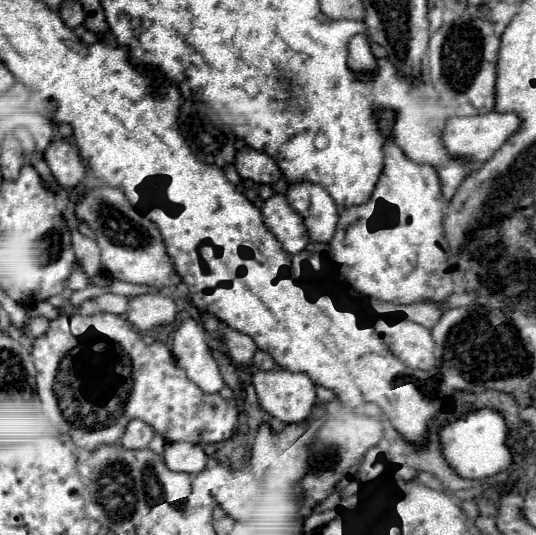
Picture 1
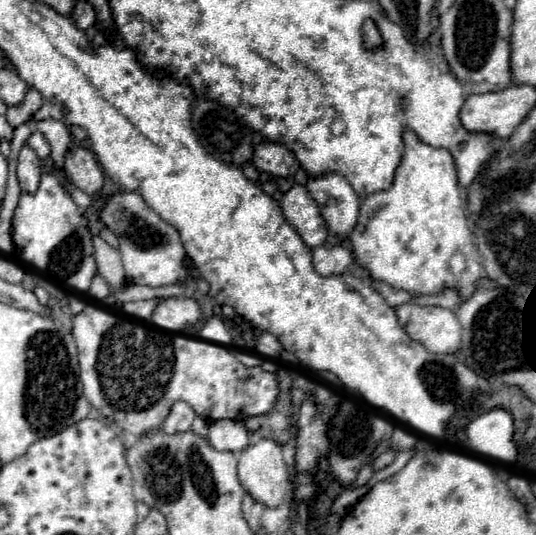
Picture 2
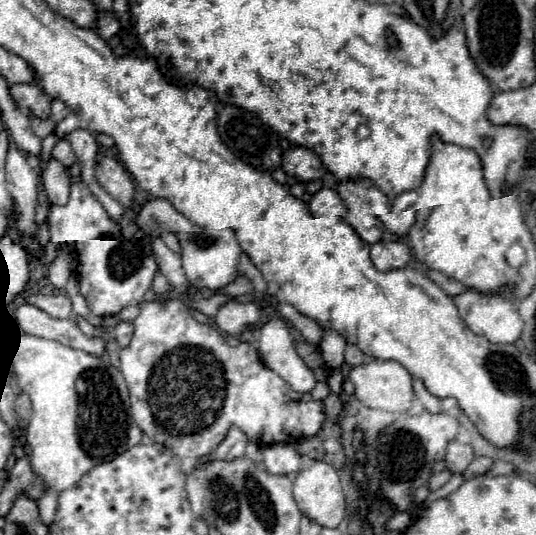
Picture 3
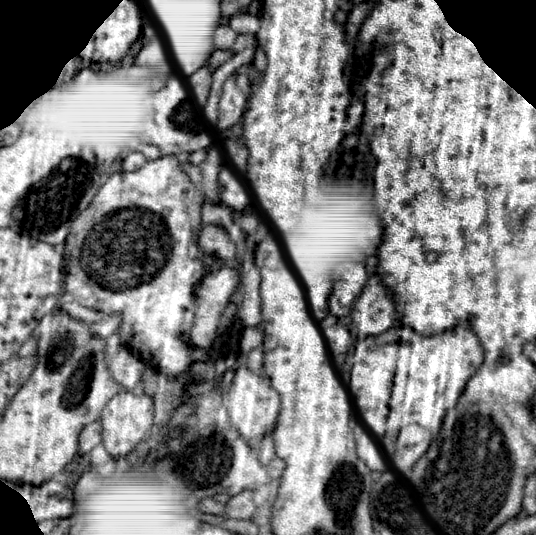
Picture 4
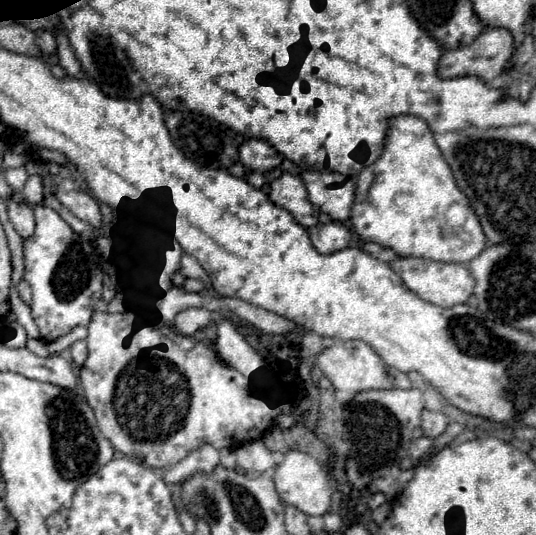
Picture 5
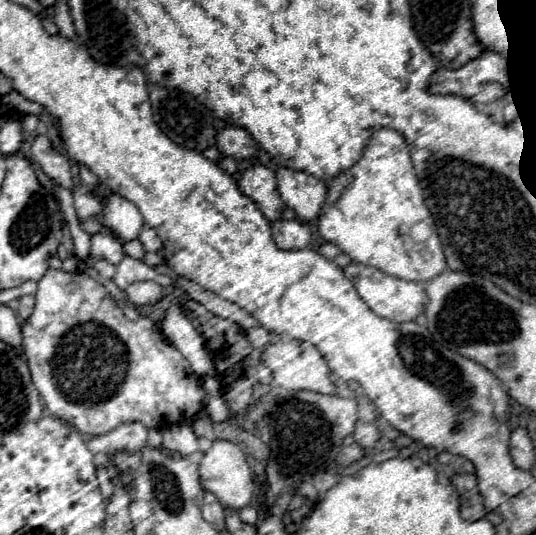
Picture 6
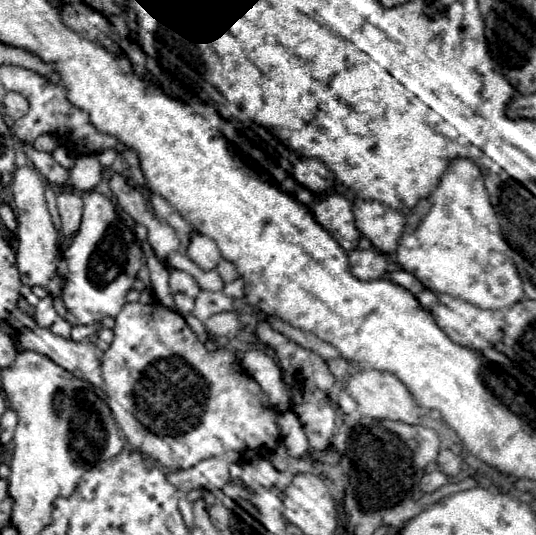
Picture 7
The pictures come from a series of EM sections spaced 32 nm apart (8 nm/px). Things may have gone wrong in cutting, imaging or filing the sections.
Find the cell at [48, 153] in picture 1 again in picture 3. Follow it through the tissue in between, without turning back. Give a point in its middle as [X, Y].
[113, 177]

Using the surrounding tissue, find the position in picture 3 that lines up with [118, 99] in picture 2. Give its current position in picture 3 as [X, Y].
[143, 107]

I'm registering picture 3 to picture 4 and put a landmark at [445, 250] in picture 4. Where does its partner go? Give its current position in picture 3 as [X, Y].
[367, 117]

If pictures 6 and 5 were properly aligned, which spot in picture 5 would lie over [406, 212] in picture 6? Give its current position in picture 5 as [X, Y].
[439, 198]

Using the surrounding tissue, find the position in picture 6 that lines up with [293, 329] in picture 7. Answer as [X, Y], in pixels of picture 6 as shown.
[215, 298]

